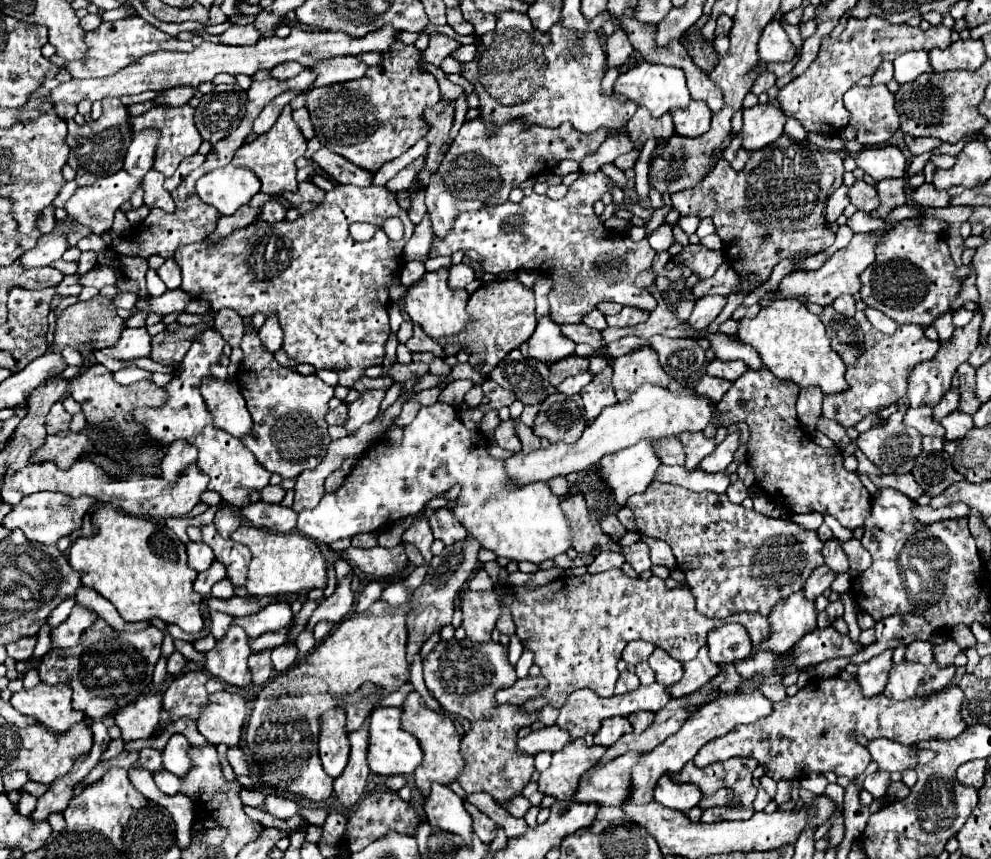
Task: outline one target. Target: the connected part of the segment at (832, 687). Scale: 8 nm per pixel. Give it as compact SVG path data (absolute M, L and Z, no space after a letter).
M838 675L830 679L820 679L812 677L806 687L802 687L794 697L786 697L780 703L774 703L774 711L758 719L756 723L750 725L736 725L728 735L718 737L710 743L706 743L698 755L694 757L696 767L706 767L716 761L726 761L730 757L754 757L758 765L766 767L766 773L774 779L798 779L800 769L804 773L826 773L832 771L838 777L846 775L848 779L858 779L864 775L864 769L872 761L868 753L868 743L884 737L898 741L902 745L914 745L926 739L954 739L958 737L964 729L966 723L960 717L960 703L962 703L962 691L958 687L942 689L936 695L930 695L928 699L906 699L906 701L894 701L888 699L886 695L874 695L874 697L864 697L862 689L856 681L844 681Z

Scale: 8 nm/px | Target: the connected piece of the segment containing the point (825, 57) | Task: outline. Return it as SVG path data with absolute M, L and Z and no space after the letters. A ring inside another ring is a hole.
M870 15L866 19L848 19L846 29L838 39L824 39L820 53L812 67L804 75L790 81L778 93L778 101L786 117L798 119L808 133L838 133L850 121L850 115L842 103L842 95L854 87L862 77L874 75L884 61L894 61L906 51L930 51L930 49L950 47L950 29L944 25L930 27L922 31L918 27L894 25L886 19Z

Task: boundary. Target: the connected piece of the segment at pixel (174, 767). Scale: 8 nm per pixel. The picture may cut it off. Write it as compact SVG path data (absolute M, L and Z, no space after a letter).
M176 733L170 737L168 745L164 747L162 751L162 765L166 771L174 773L174 775L186 775L188 771L188 743L186 743L186 737Z

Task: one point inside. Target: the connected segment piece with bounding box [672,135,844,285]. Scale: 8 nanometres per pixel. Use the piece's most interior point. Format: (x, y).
(774, 208)

